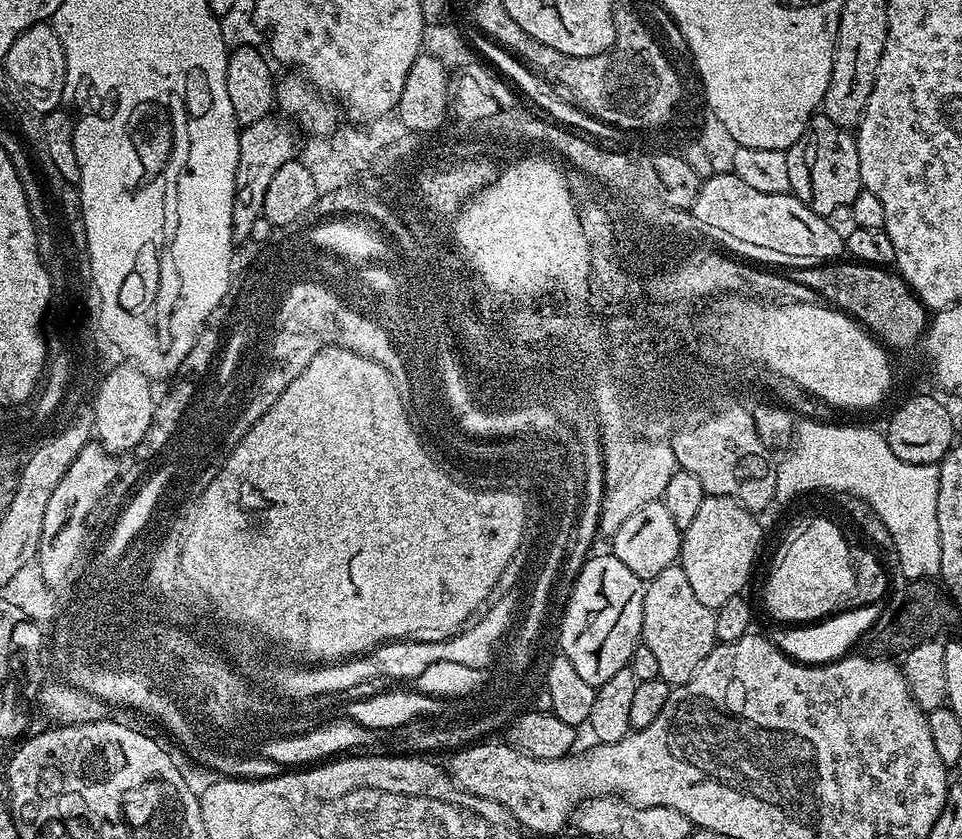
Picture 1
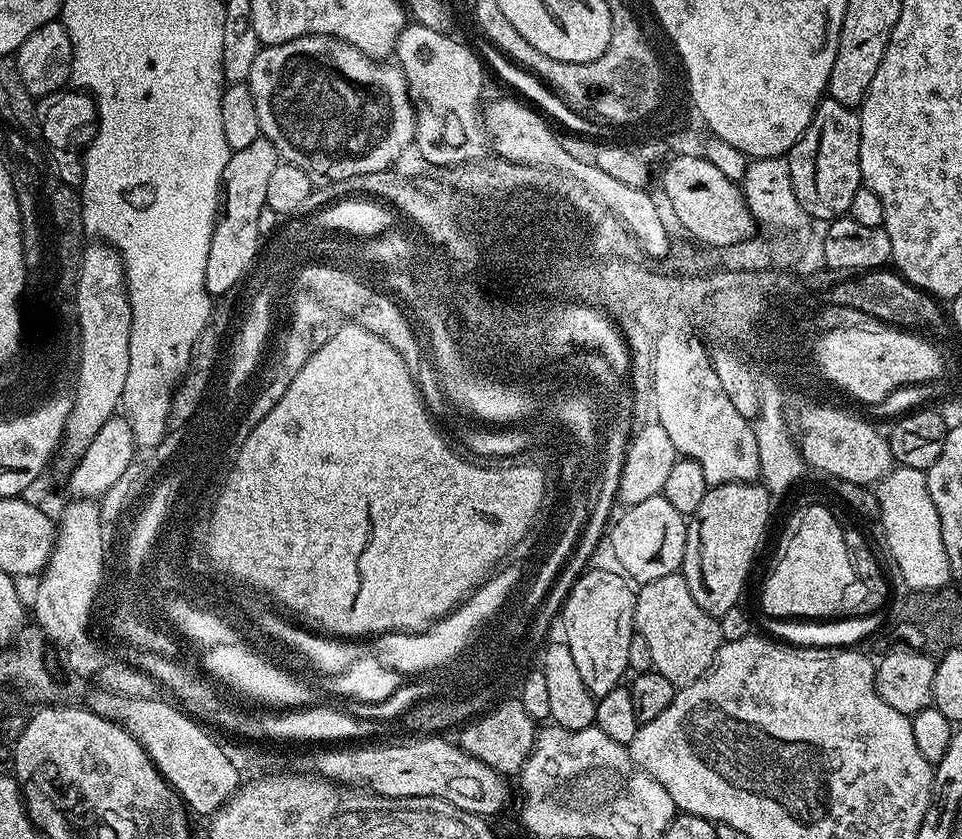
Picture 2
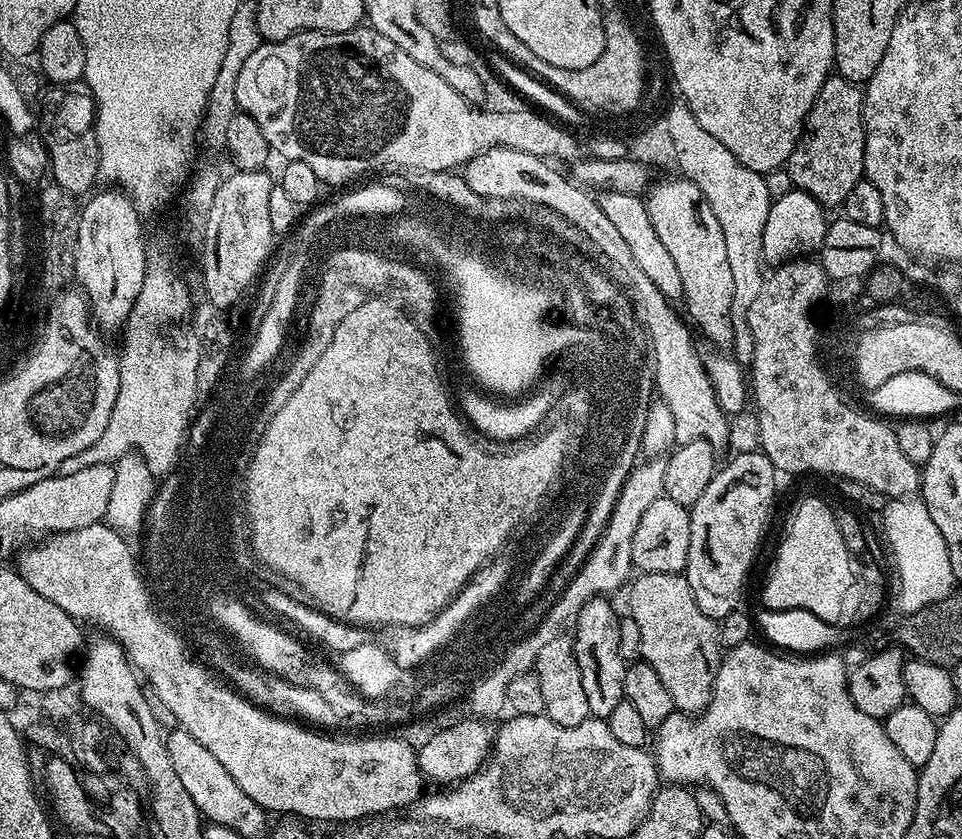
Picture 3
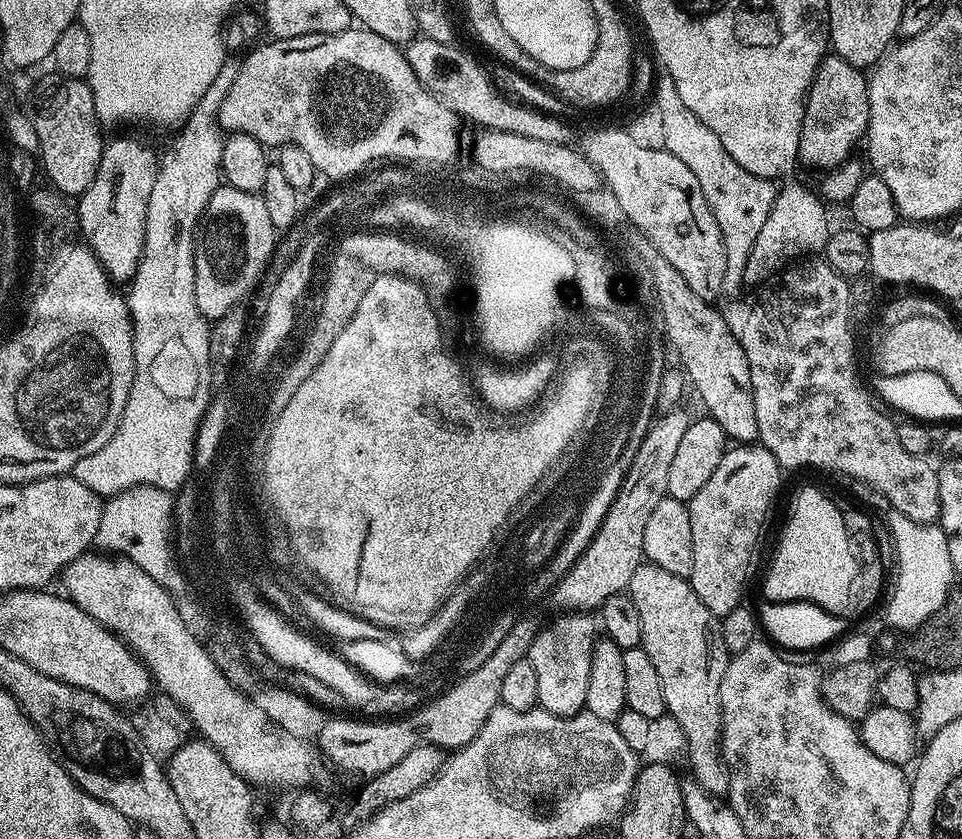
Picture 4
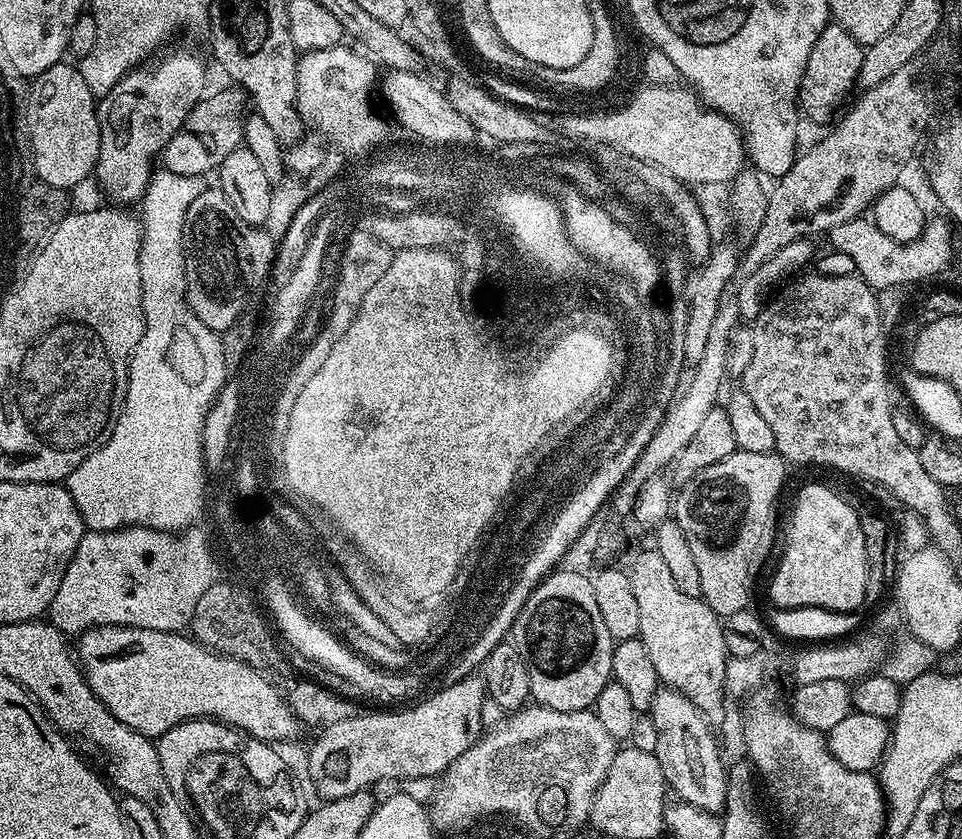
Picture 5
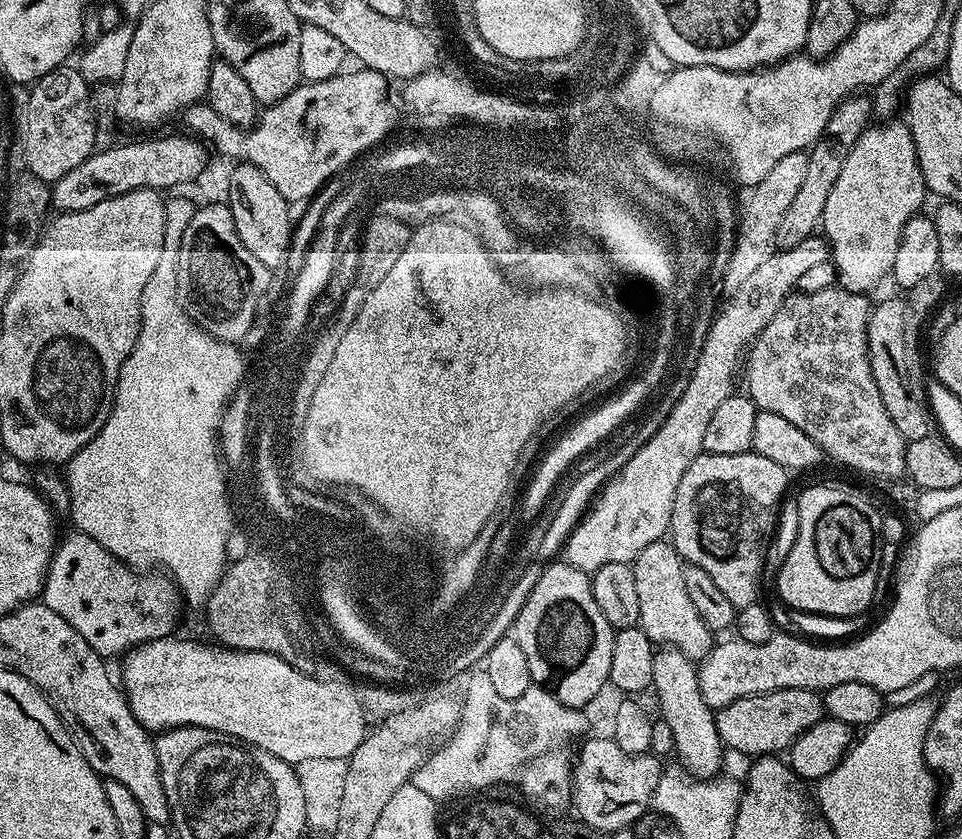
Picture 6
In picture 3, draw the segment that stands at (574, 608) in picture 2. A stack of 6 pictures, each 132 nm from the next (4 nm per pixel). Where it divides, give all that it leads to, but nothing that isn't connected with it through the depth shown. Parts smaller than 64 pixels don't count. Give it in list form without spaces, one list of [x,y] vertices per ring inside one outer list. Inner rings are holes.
[[[593,598],[582,606],[576,619],[572,645],[578,658],[578,670],[582,674],[582,687],[586,689],[586,706],[589,713],[596,718],[606,718],[625,700],[622,690],[622,678],[626,662],[618,654],[618,626],[621,617],[604,598]]]

